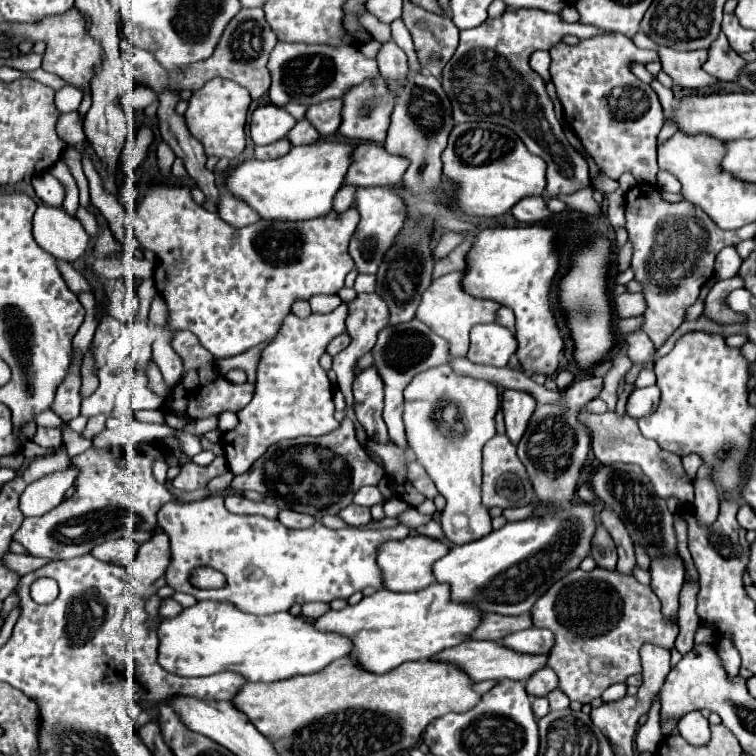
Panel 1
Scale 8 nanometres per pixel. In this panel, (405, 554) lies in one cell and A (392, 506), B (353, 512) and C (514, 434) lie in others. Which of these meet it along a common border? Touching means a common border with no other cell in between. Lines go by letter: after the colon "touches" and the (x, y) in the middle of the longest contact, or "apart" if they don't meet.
A: apart
B: apart
C: apart

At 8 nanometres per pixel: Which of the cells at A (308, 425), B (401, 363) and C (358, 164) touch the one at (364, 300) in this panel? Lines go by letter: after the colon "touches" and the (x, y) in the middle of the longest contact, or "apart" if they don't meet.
A: touches (346, 317)
B: touches (377, 336)
C: apart

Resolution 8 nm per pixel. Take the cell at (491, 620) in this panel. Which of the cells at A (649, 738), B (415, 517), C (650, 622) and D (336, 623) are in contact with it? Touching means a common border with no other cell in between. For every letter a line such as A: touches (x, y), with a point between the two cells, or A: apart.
A: apart
B: apart
C: touches (532, 619)
D: touches (477, 626)

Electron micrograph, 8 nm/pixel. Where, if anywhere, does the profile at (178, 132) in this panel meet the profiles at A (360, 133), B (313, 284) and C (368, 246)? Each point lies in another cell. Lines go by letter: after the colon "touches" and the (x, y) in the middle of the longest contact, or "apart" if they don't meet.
A: apart
B: touches (208, 210)
C: apart

